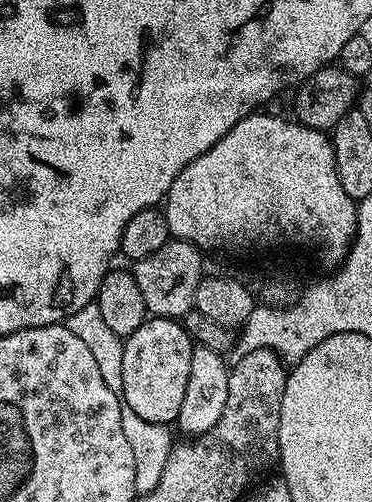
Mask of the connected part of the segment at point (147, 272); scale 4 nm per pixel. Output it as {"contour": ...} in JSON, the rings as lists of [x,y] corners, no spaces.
{"contour":[[[170,238],[169,242],[163,245],[163,249],[132,264],[135,282],[143,293],[143,305],[150,316],[180,320],[189,311],[194,310],[195,289],[203,278],[201,255],[202,252],[193,244],[182,239]]]}

